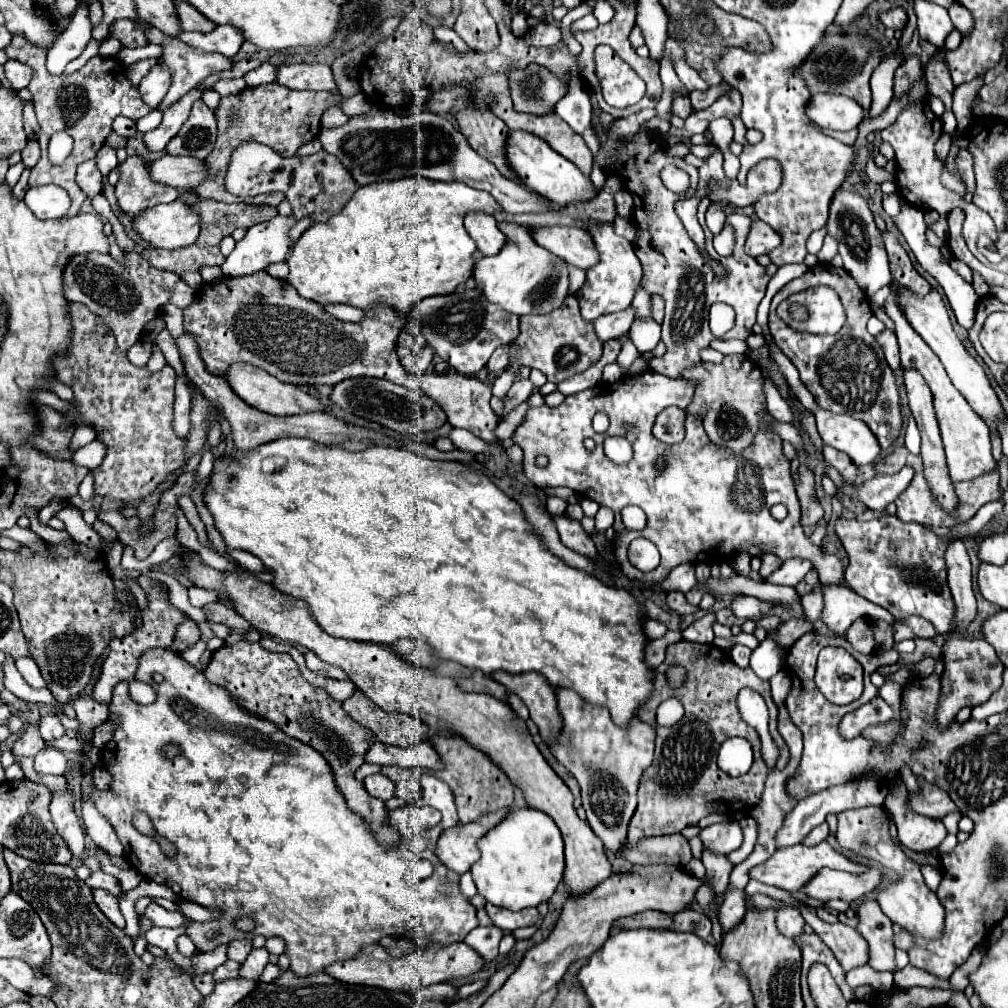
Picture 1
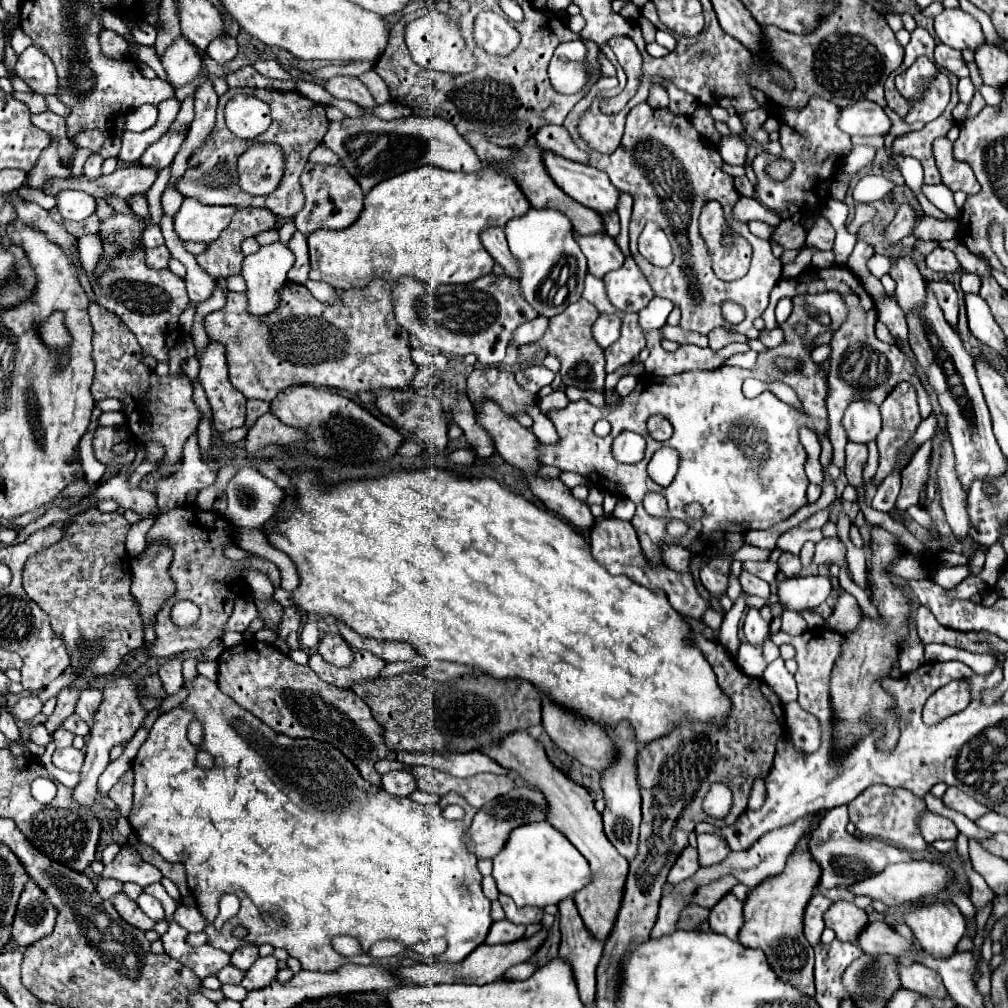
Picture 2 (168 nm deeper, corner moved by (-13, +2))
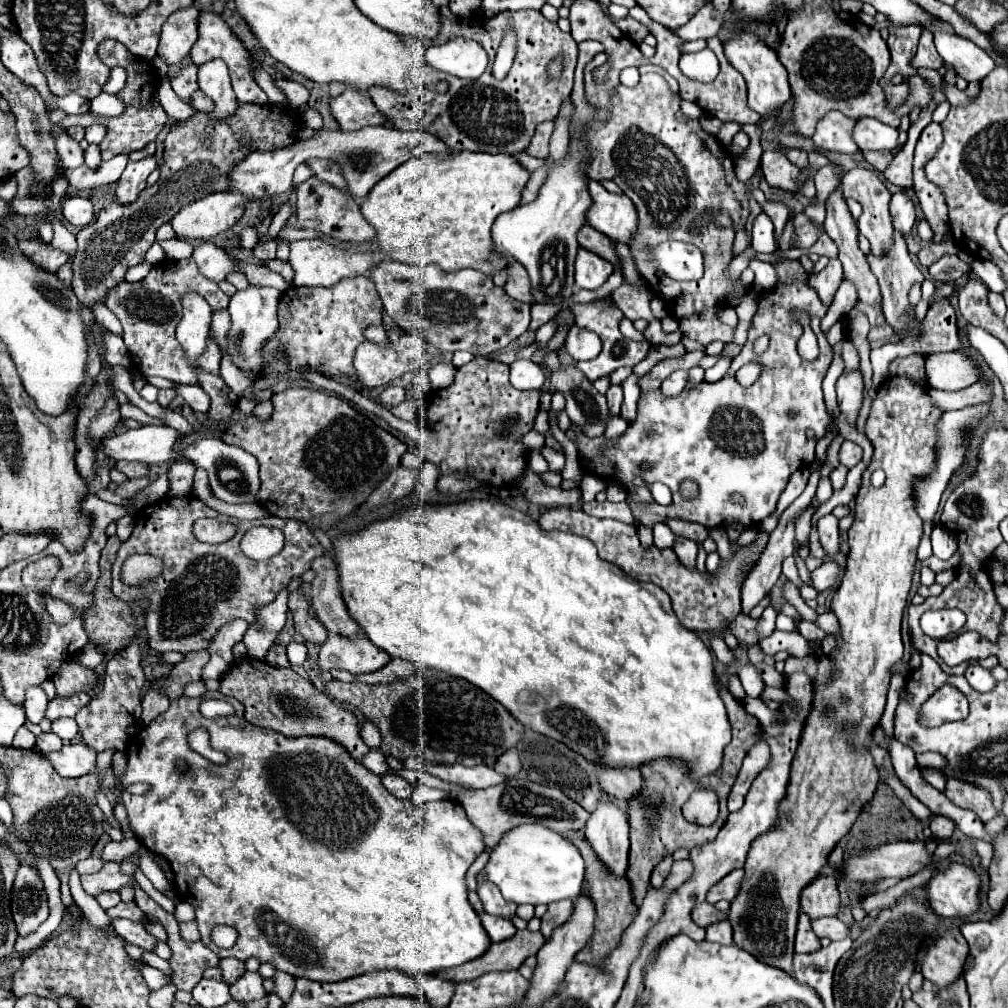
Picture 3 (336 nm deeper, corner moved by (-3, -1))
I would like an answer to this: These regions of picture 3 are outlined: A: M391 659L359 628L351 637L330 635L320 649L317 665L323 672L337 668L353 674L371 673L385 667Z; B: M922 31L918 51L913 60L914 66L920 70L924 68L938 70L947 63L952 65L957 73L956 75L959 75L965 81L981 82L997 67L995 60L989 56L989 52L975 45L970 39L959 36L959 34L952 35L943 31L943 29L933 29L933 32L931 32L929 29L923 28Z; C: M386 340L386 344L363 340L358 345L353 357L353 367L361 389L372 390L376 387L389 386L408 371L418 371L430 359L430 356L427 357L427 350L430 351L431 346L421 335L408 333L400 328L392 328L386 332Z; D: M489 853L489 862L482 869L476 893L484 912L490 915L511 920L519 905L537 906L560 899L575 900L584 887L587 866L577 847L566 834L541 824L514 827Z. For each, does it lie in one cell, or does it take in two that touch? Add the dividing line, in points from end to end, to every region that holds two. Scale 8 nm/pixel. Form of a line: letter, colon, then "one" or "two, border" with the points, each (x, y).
A: one
B: two, border (933, 32), (933, 43), (944, 63)
C: one
D: two, border (482, 879), (487, 879), (505, 899), (511, 900), (518, 905)

